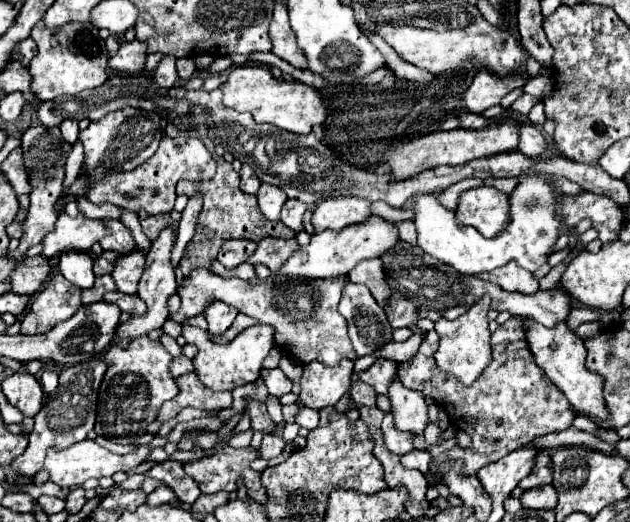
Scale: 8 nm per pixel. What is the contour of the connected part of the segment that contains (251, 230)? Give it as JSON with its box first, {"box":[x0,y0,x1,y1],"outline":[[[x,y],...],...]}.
{"box":[176,156,296,274],"outline":[[[218,156],[218,172],[212,180],[204,180],[204,182],[182,180],[176,186],[176,192],[186,194],[186,196],[202,194],[202,200],[204,200],[196,234],[186,248],[188,250],[186,258],[182,260],[182,272],[184,274],[188,274],[188,270],[192,266],[210,268],[210,260],[216,258],[220,246],[228,238],[246,238],[246,240],[252,240],[252,242],[260,242],[262,238],[268,238],[268,236],[270,238],[284,238],[284,240],[290,240],[290,238],[296,236],[296,232],[286,228],[280,220],[270,222],[268,218],[264,218],[264,214],[260,214],[256,196],[248,196],[240,190],[240,174],[232,168],[232,164],[228,164],[220,156]]]}

